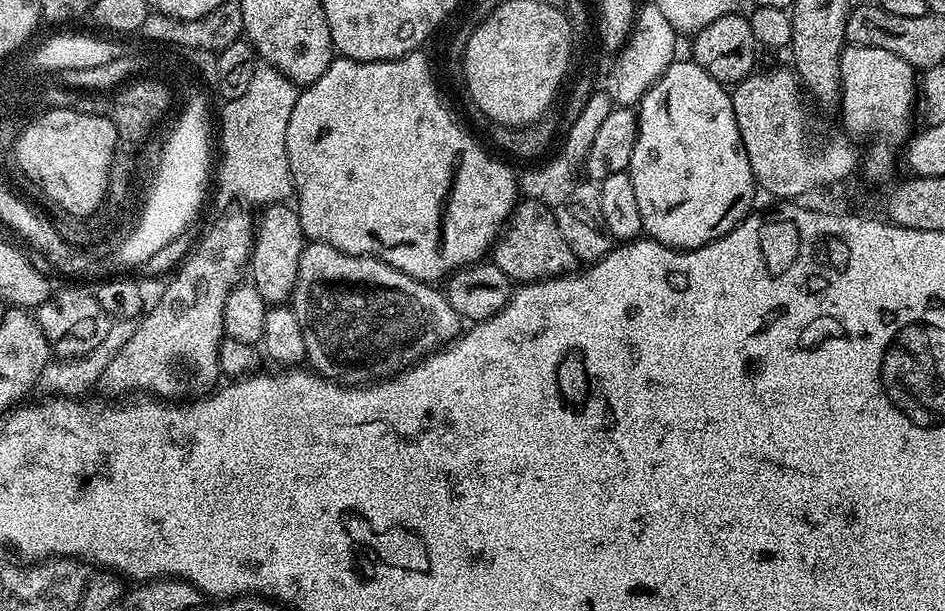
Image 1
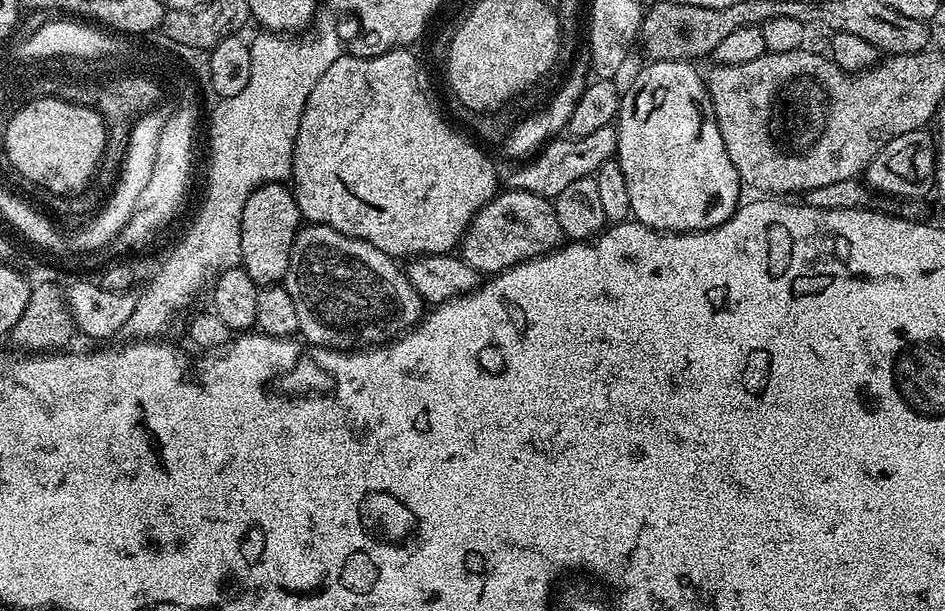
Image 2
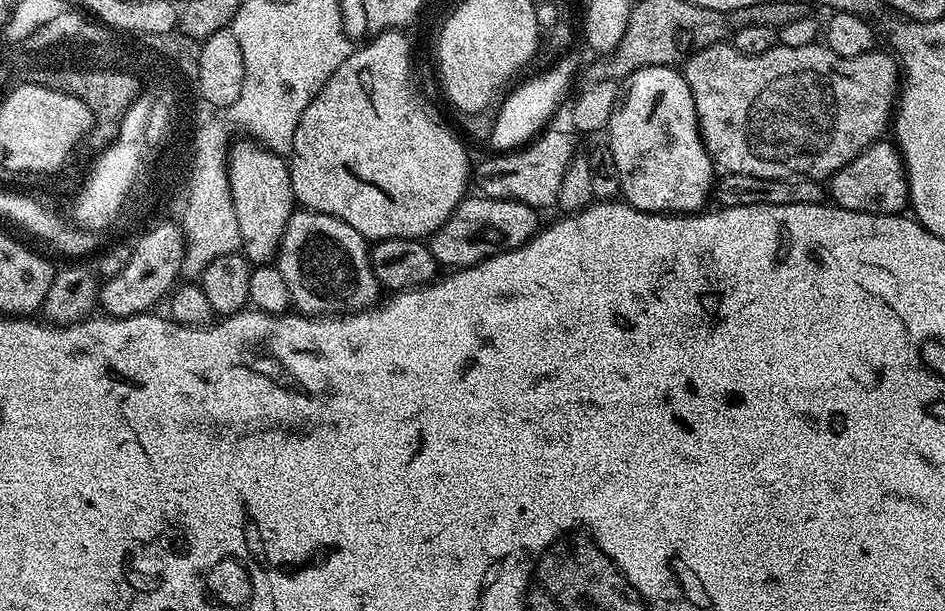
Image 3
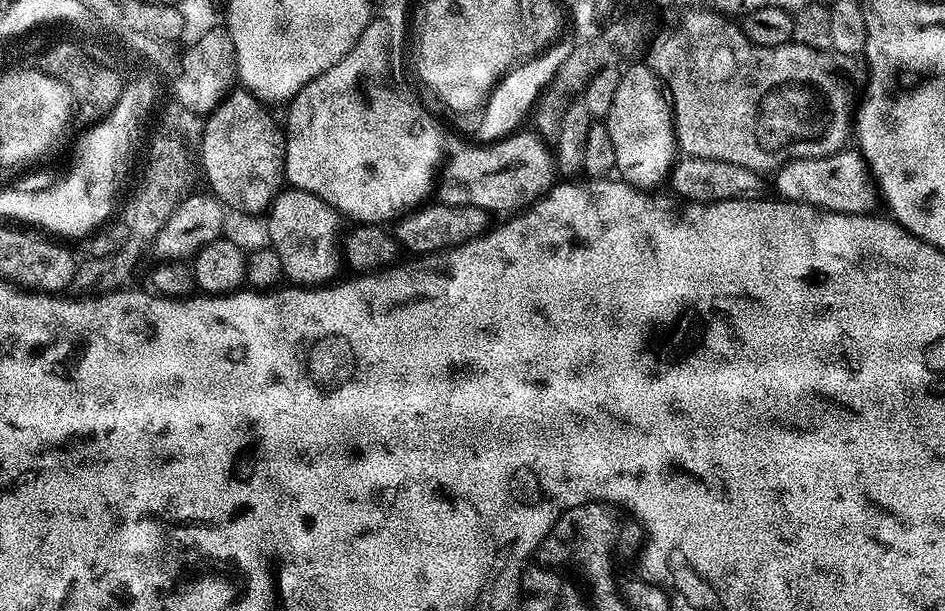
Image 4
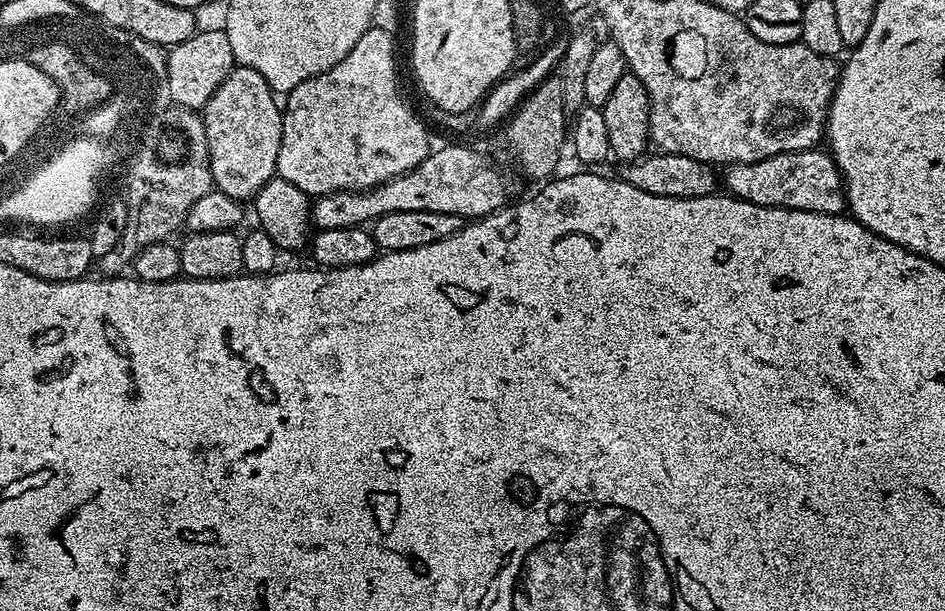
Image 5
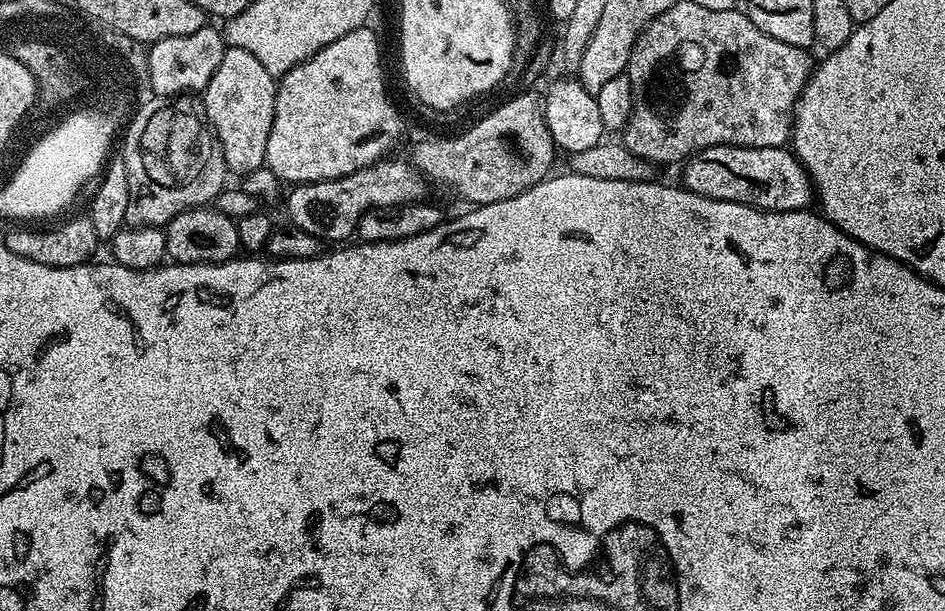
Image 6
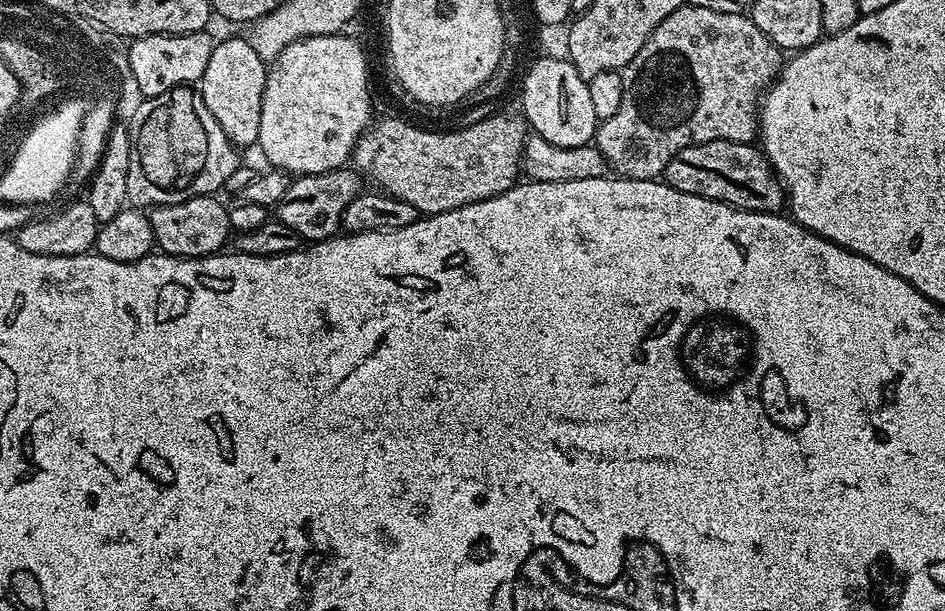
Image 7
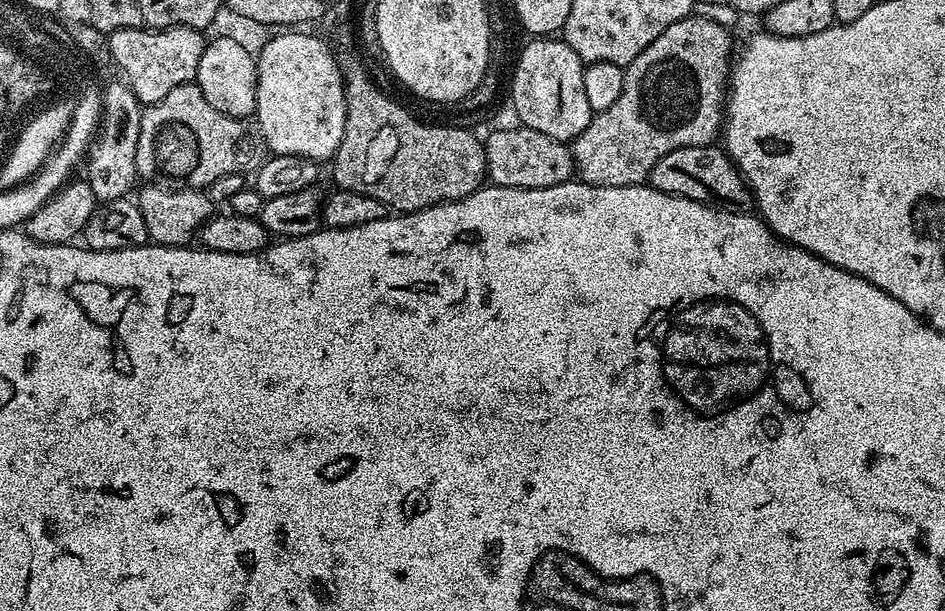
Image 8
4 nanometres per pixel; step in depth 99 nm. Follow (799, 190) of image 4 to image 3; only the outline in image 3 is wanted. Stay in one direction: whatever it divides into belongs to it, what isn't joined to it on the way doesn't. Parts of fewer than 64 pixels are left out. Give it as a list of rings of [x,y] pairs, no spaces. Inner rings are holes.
[[[881,138],[858,158],[854,158],[842,170],[835,172],[827,181],[826,192],[831,203],[838,208],[865,212],[875,216],[894,216],[909,207],[908,178],[904,170],[904,157],[895,143]]]

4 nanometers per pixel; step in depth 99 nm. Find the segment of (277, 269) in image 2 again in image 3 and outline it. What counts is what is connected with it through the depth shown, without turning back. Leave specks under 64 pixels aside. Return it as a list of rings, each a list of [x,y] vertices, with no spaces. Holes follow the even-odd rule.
[[[251,138],[238,140],[231,145],[228,153],[228,181],[234,202],[234,214],[238,217],[242,254],[253,266],[270,264],[275,261],[276,254],[280,251],[286,222],[294,211],[292,169],[285,157],[271,152],[263,144],[257,144]]]

